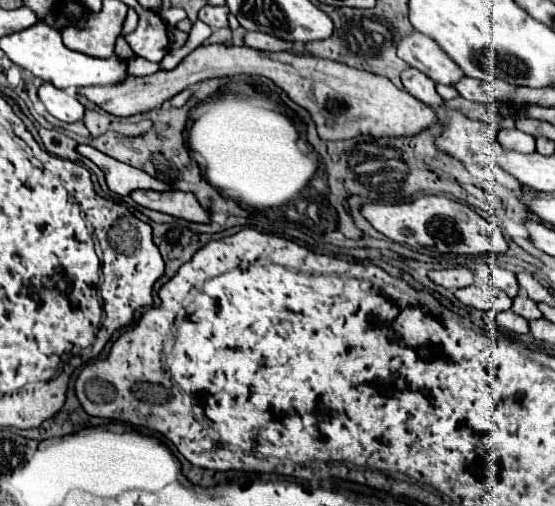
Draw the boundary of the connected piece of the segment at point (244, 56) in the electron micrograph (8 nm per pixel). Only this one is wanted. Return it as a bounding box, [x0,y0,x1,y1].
[77,45,437,141]

